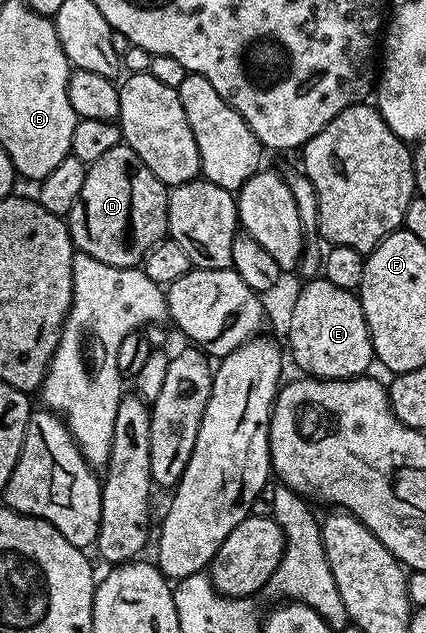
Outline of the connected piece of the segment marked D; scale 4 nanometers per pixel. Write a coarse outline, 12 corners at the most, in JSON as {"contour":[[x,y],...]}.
{"contour":[[126,145],[87,164],[73,248],[135,267],[168,235],[169,188]]}

